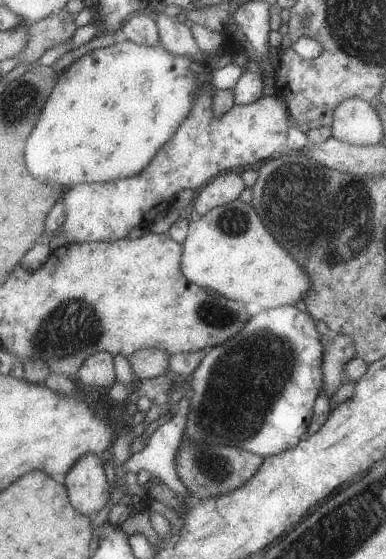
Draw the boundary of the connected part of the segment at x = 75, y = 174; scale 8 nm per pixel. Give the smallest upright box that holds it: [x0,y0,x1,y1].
[25,39,201,189]

